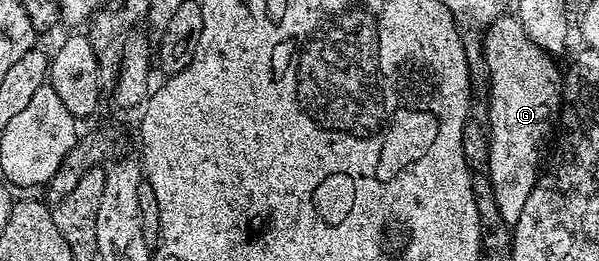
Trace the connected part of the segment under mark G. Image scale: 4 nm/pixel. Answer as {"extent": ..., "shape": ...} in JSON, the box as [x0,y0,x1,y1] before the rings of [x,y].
{"extent":[484,16,564,228],"shape":[[[514,16],[498,18],[485,31],[484,61],[490,65],[490,70],[494,70],[494,110],[488,116],[490,136],[488,173],[500,216],[506,225],[512,228],[520,220],[520,214],[524,212],[524,203],[528,201],[528,196],[532,196],[532,188],[538,183],[538,175],[543,169],[544,155],[547,153],[548,143],[551,141],[552,131],[555,129],[556,119],[564,101],[564,74],[561,69],[558,71],[558,66],[554,63],[557,61],[532,42]]]}

